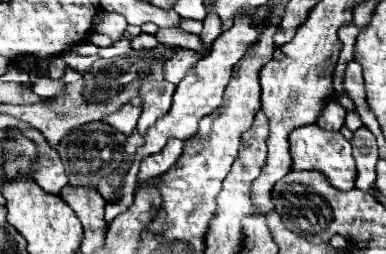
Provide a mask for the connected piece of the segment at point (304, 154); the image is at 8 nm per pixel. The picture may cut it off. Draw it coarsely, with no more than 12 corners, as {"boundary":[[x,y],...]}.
{"boundary":[[318,124],[290,134],[294,170],[318,170],[338,190],[356,186],[340,132]]}

